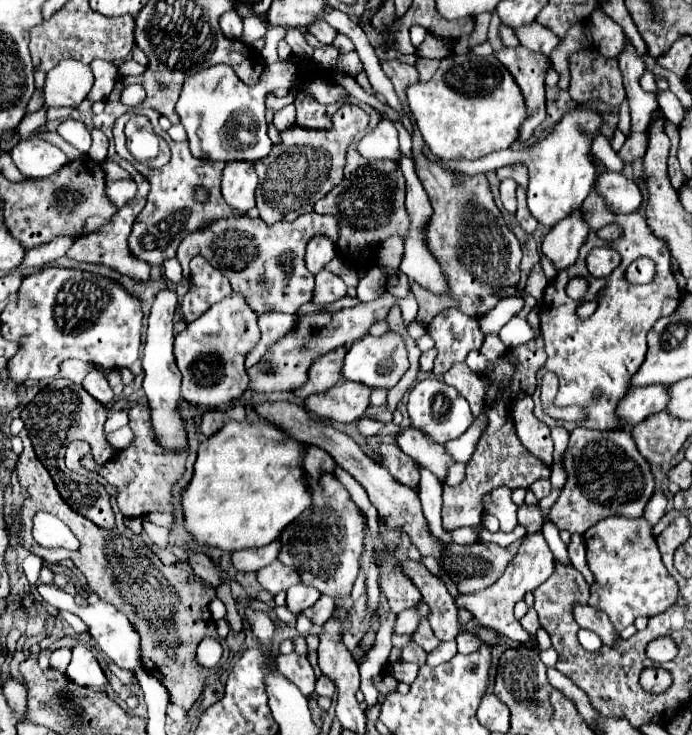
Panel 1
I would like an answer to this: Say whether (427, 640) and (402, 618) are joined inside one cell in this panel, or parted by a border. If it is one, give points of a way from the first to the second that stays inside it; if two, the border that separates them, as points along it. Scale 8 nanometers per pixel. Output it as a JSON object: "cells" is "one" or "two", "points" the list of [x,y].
{"cells":"two","points":[[412,635],[422,622],[428,621]]}

